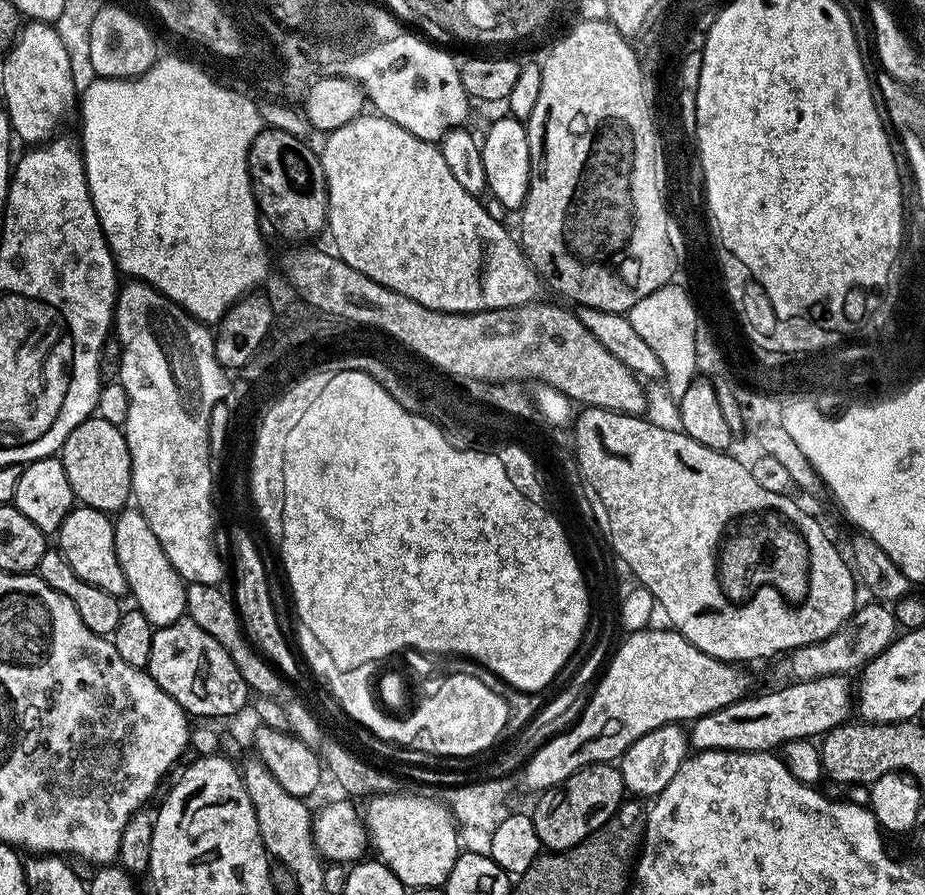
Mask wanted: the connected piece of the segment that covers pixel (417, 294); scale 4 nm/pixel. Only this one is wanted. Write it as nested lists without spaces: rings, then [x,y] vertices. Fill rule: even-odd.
[[[361,114],[346,122],[346,126],[338,126],[338,130],[327,133],[323,137],[324,149],[319,149],[320,165],[324,171],[324,181],[328,187],[328,218],[326,221],[327,231],[332,231],[332,240],[336,243],[335,251],[340,259],[346,261],[354,270],[366,274],[374,282],[378,282],[391,292],[399,296],[410,298],[414,302],[430,310],[442,312],[489,312],[499,308],[517,308],[523,304],[533,303],[542,289],[542,281],[536,275],[532,265],[524,256],[524,250],[520,247],[517,237],[512,236],[483,208],[477,197],[462,190],[462,185],[456,181],[454,174],[450,174],[450,166],[446,166],[446,158],[441,154],[435,143],[418,138],[410,134],[402,126],[390,122],[386,117],[379,114]]]

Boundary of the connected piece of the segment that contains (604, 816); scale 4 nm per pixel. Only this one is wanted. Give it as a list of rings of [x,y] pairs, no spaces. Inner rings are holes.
[[[615,763],[587,764],[579,768],[563,784],[545,788],[535,797],[536,809],[530,815],[541,845],[549,852],[565,852],[590,834],[599,830],[625,803],[626,789],[619,767]]]

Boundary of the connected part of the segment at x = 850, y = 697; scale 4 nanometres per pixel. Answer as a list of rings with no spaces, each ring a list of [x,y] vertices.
[[[847,675],[819,676],[813,680],[797,680],[785,683],[785,688],[776,688],[773,692],[764,692],[761,696],[749,694],[743,700],[736,700],[722,710],[712,711],[700,716],[691,723],[689,743],[697,751],[721,752],[767,752],[776,750],[789,740],[806,740],[823,737],[825,732],[838,727],[849,719],[854,712],[854,684]]]

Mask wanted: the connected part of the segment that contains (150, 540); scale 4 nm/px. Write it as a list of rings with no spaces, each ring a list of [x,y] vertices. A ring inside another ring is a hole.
[[[125,507],[115,517],[114,550],[118,554],[118,566],[122,566],[122,574],[126,574],[128,592],[136,599],[135,607],[146,614],[153,626],[165,628],[185,615],[186,581],[178,574],[178,570],[174,570],[170,558],[166,558],[158,538],[154,538],[154,530],[150,530],[139,508]]]

